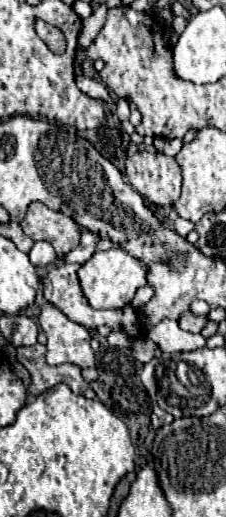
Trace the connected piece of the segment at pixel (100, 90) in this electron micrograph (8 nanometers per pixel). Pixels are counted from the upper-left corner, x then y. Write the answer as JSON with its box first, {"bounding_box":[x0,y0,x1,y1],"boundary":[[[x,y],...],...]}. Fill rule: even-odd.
{"bounding_box":[77,75,113,103],"boundary":[[[79,75],[79,77],[77,77],[77,87],[79,87],[83,93],[87,93],[89,97],[93,97],[93,99],[99,99],[99,101],[103,101],[103,103],[113,103],[107,87],[105,87],[103,83],[95,81],[95,79],[89,79],[89,77],[85,77],[85,75]]]}

